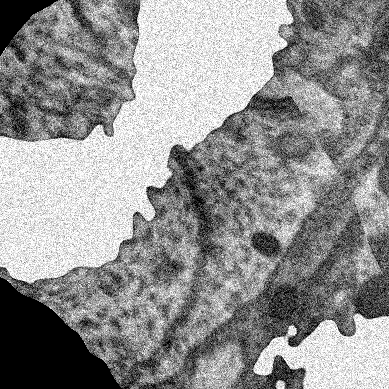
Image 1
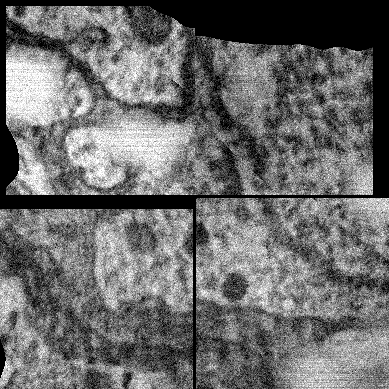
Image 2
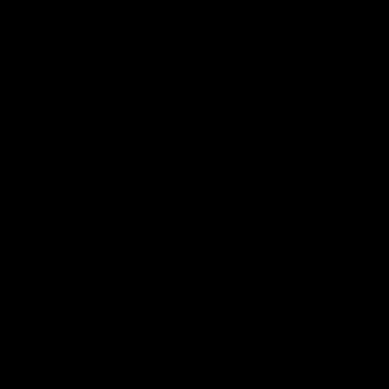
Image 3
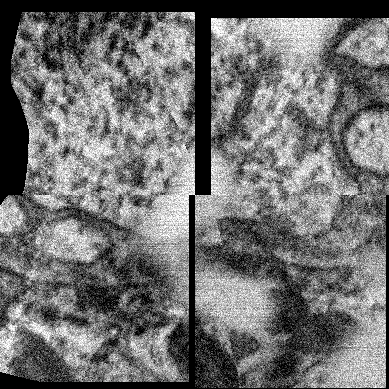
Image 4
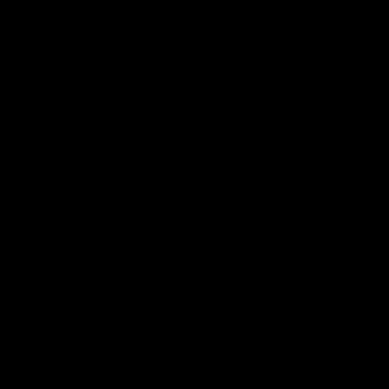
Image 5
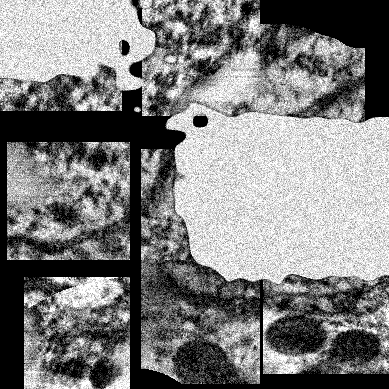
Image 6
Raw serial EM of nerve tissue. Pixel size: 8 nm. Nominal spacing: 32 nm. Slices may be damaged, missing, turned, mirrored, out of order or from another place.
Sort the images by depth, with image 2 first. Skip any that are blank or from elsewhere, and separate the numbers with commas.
2, 6, 1, 4

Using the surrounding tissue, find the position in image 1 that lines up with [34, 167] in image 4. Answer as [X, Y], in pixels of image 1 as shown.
[114, 357]

